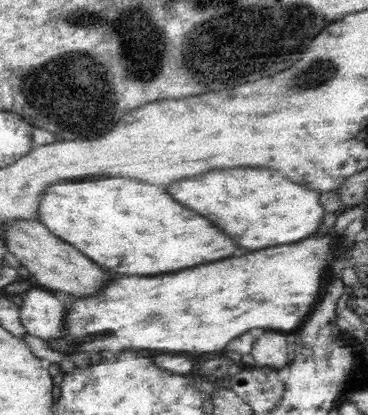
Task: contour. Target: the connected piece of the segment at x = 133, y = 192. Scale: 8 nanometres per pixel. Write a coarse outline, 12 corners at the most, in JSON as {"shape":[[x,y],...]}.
{"shape":[[130,178],[53,181],[36,219],[111,276],[235,252]]}

